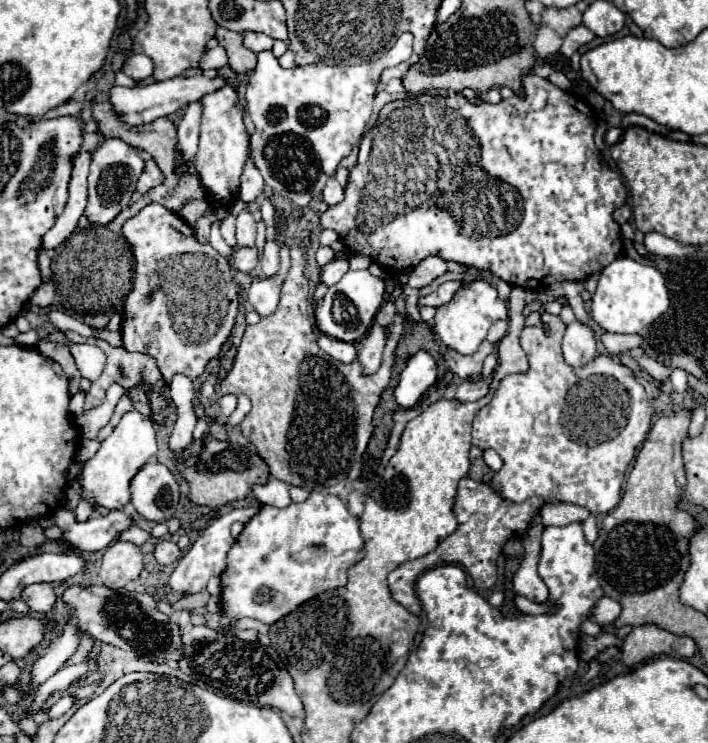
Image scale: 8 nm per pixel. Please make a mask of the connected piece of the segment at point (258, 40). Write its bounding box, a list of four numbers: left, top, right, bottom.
[242,33,274,53]

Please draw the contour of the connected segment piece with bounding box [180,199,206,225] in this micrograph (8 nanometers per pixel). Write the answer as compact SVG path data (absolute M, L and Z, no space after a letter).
M192 199L182 207L180 215L182 215L182 219L186 219L188 225L194 225L194 219L198 219L198 211L202 211L202 207L206 207L206 201Z

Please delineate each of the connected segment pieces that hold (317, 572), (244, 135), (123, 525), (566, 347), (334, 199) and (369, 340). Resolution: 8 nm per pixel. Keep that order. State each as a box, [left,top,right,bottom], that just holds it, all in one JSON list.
[[220,491,364,627],[194,85,248,205],[54,509,134,551],[562,321,596,367],[322,177,344,205],[360,323,386,373]]

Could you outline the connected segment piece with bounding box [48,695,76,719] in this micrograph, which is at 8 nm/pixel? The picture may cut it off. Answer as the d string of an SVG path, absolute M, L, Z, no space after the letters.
M66 695L60 698L48 711L48 716L51 719L56 719L67 712L73 706L76 699L72 695Z

